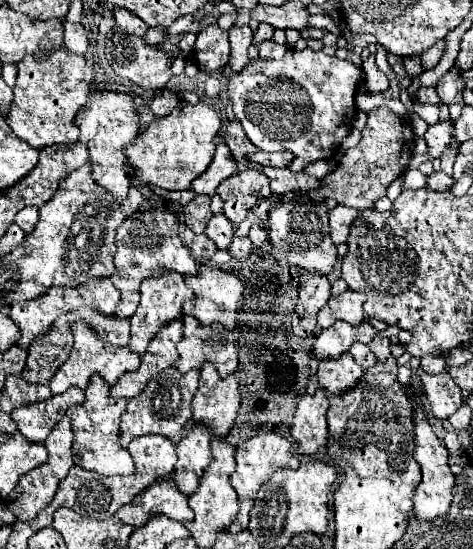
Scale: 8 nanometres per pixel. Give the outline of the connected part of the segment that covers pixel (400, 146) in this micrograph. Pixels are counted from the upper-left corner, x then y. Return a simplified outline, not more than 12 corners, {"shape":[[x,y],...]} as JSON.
{"shape":[[368,112],[358,146],[311,198],[370,208],[404,174],[414,132]]}

